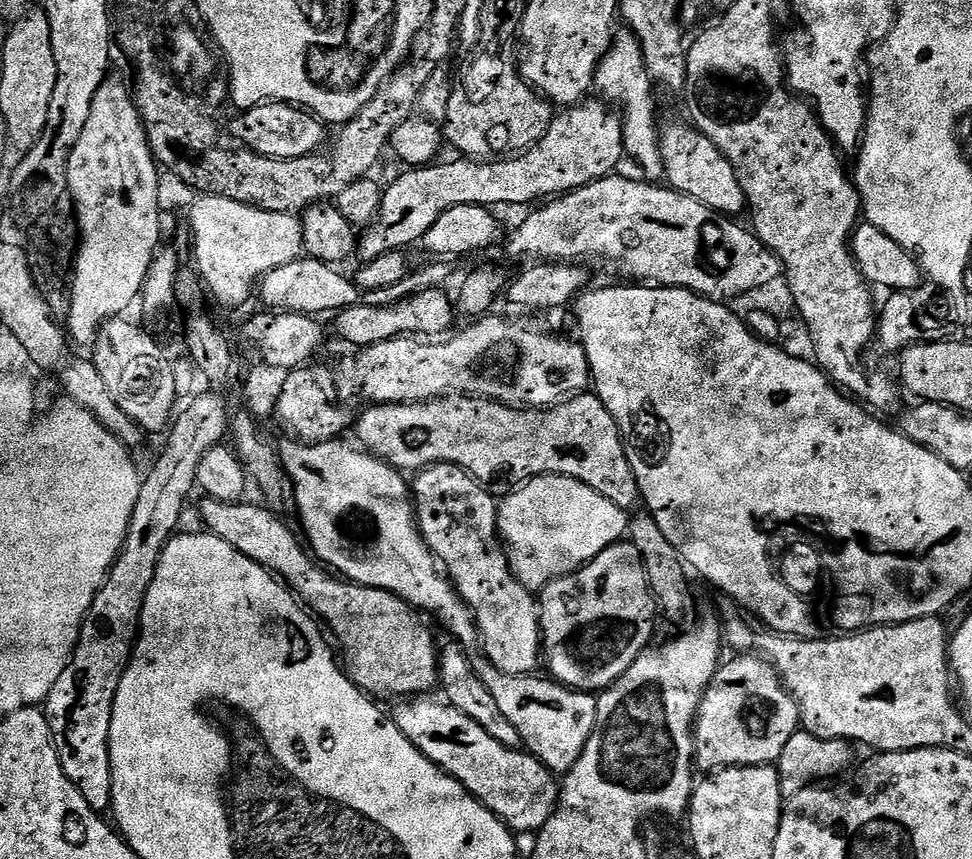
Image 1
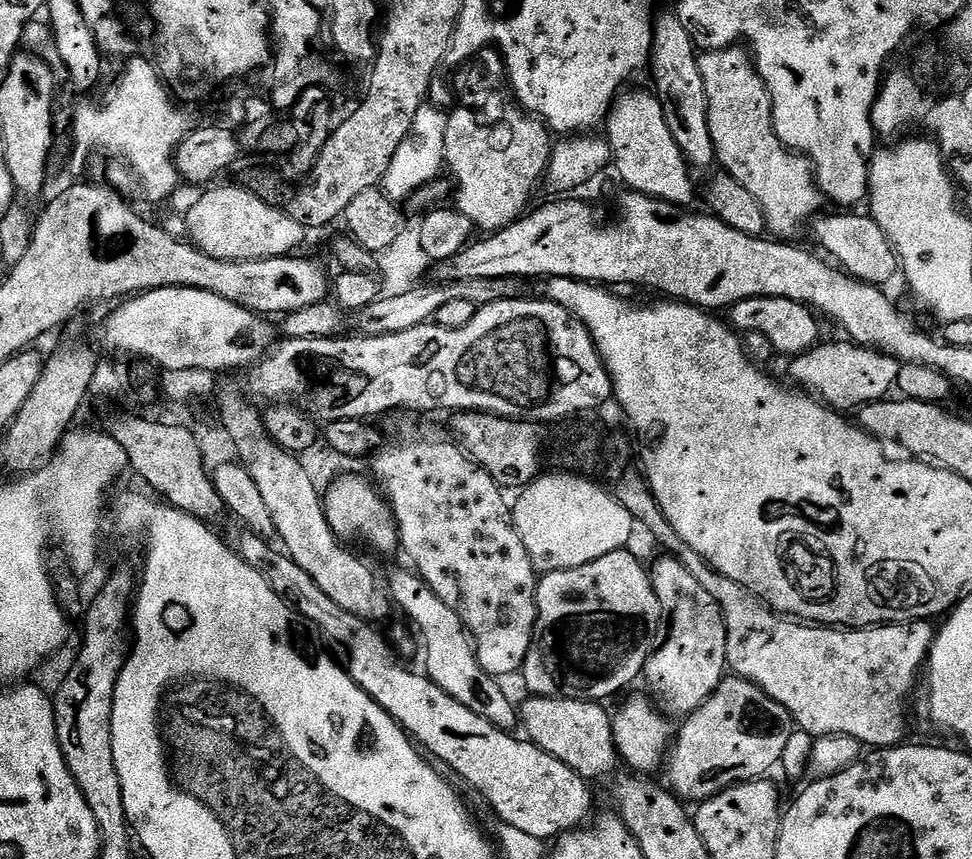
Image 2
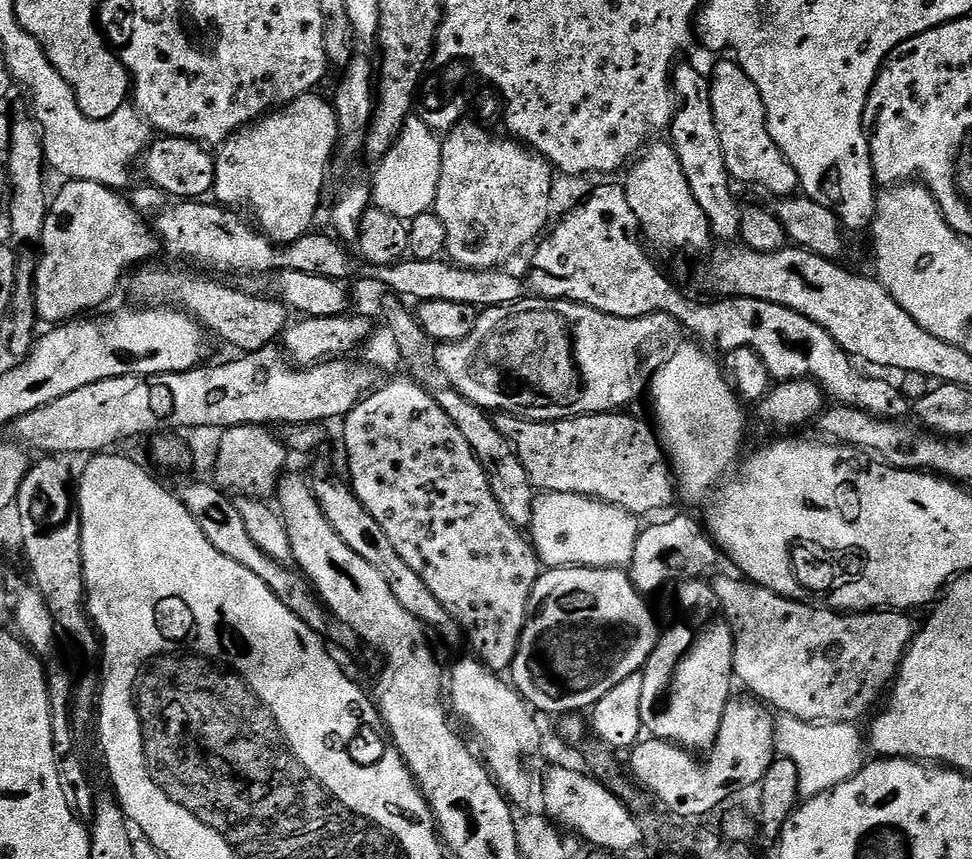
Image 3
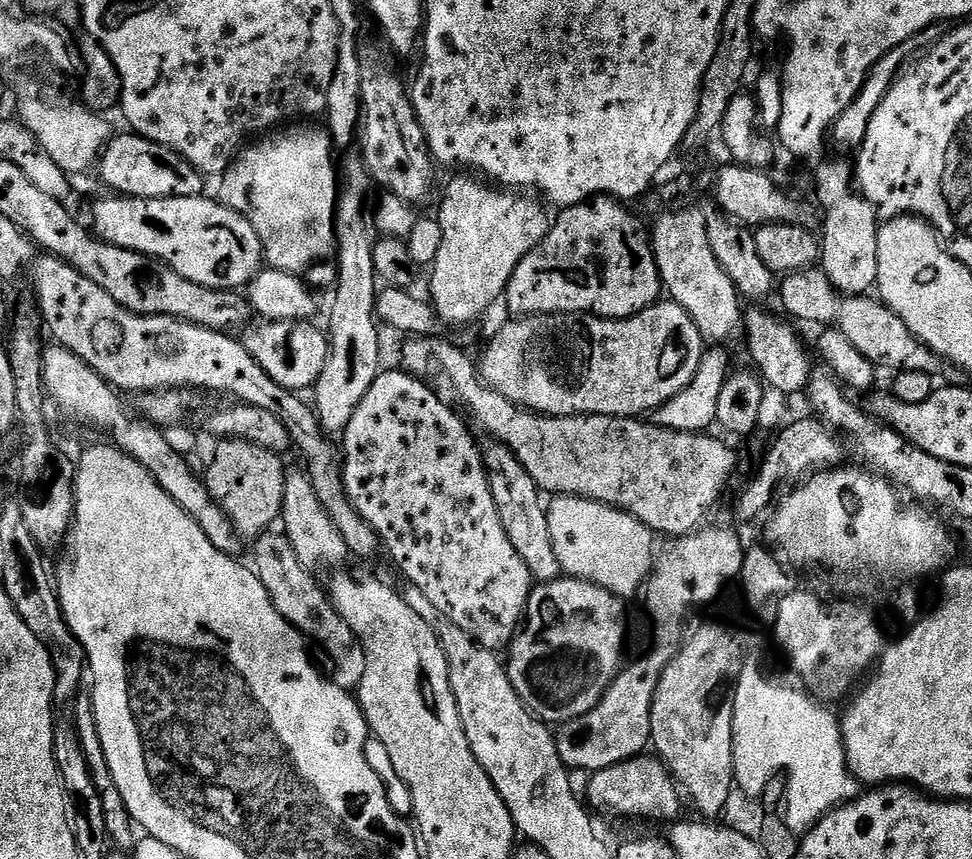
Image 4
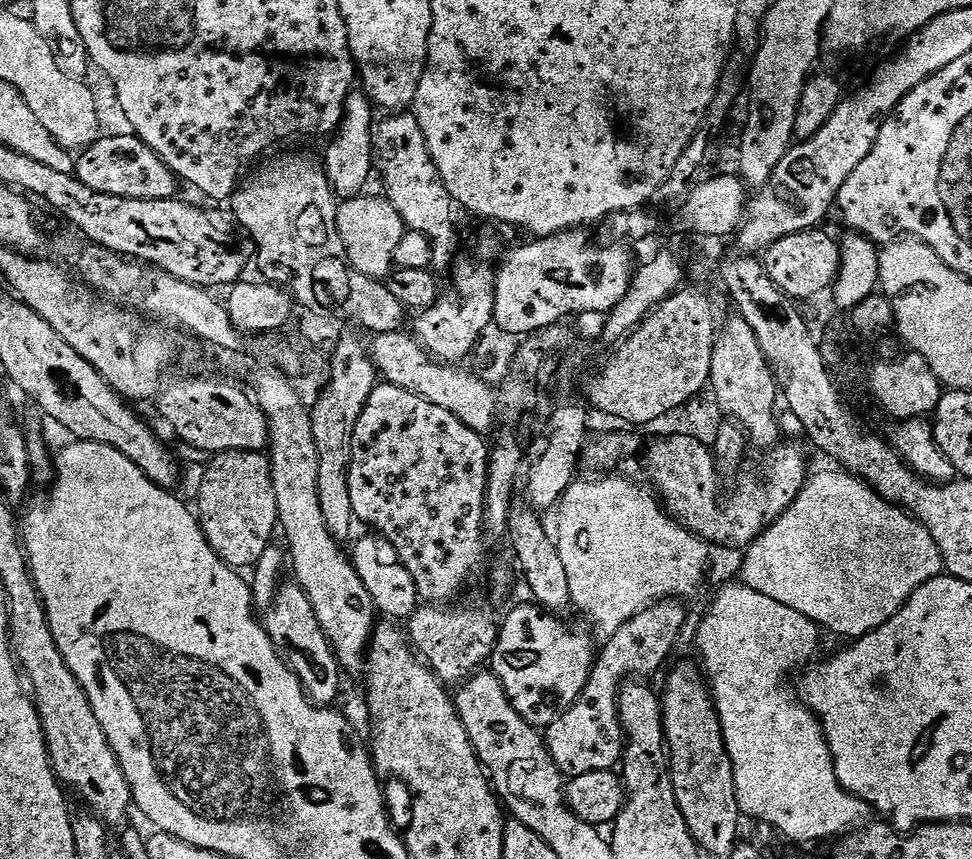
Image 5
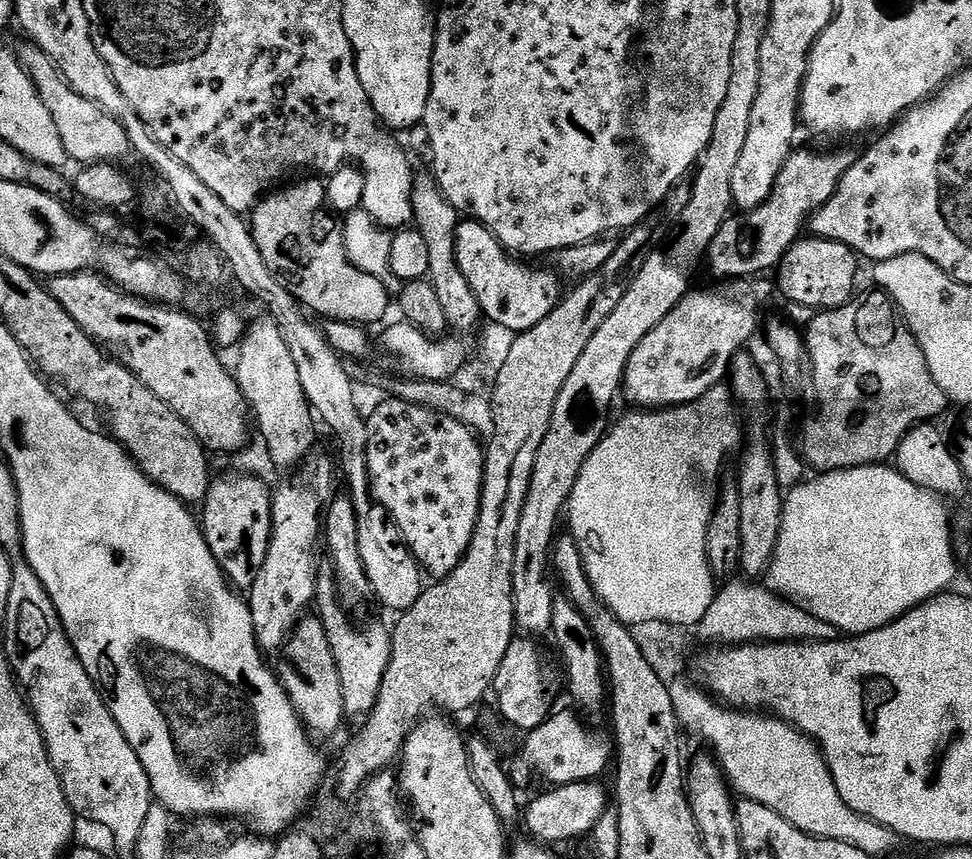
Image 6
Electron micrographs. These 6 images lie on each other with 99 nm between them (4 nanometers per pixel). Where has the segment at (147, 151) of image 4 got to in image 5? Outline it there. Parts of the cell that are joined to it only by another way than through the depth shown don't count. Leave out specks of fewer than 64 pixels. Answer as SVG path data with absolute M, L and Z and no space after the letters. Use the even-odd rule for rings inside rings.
M134 134L128 136L101 135L75 157L75 177L98 194L122 199L171 200L177 195L178 178L162 162L162 158L150 146L146 146Z

